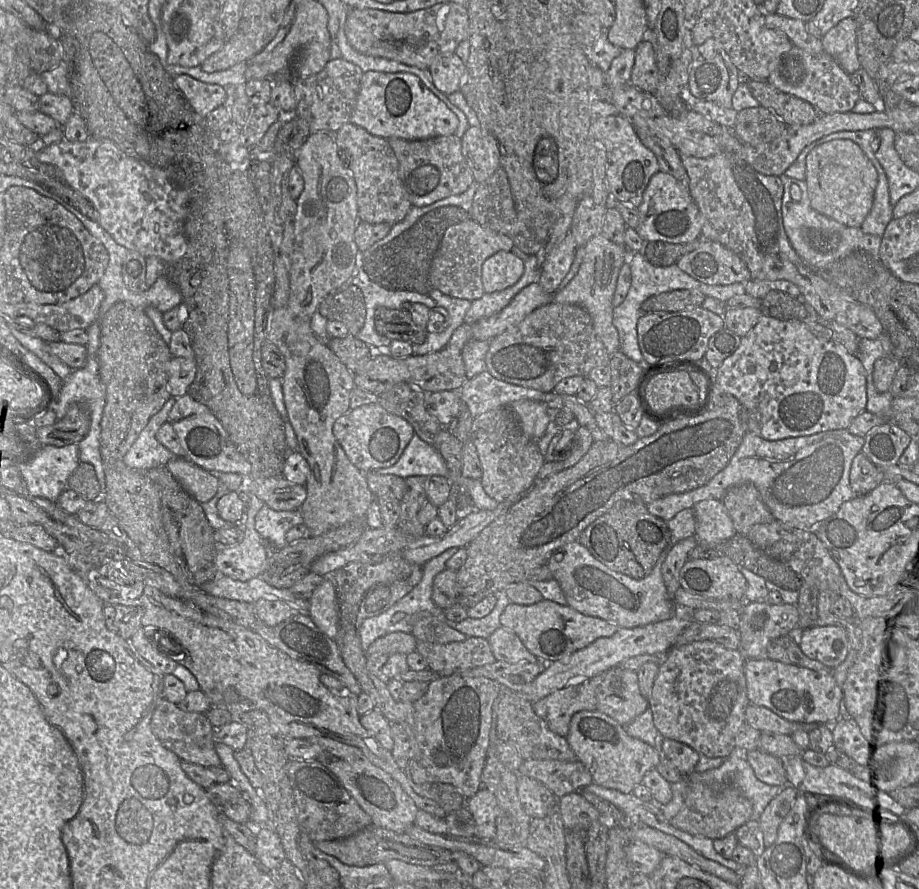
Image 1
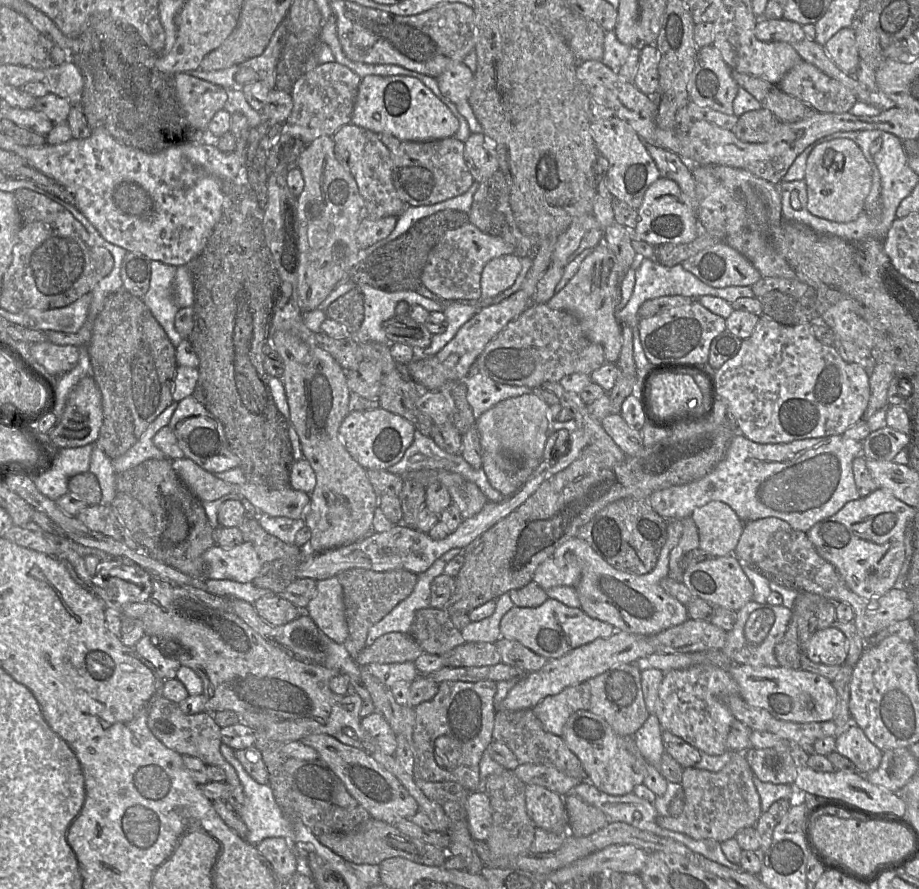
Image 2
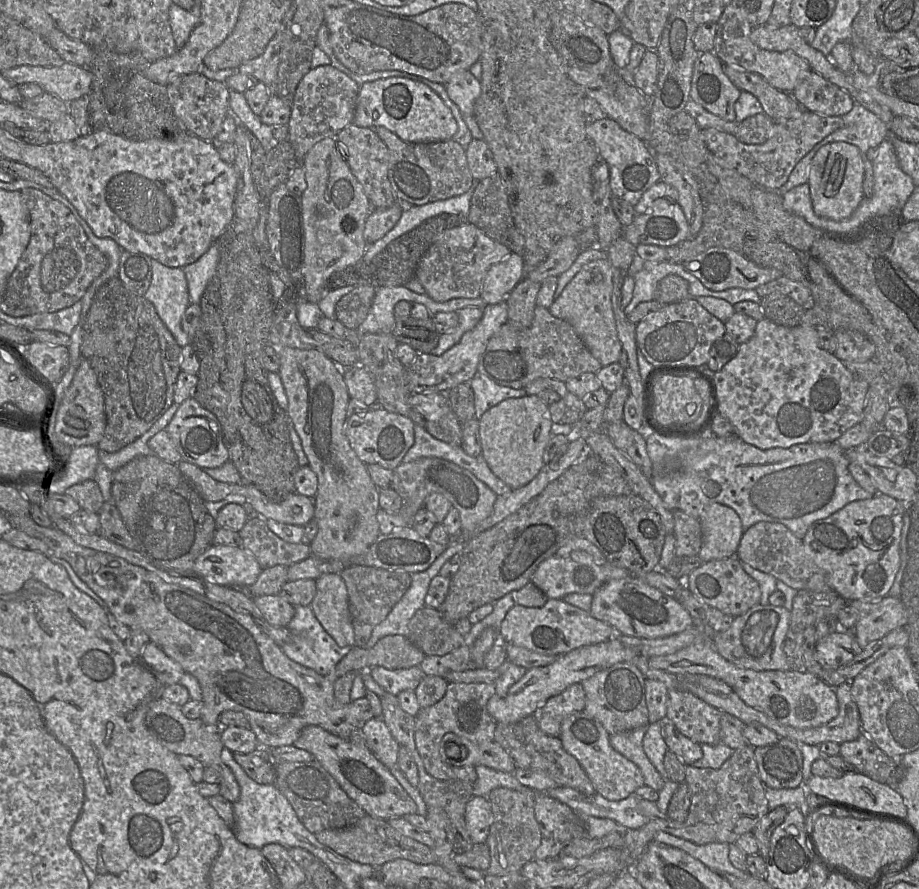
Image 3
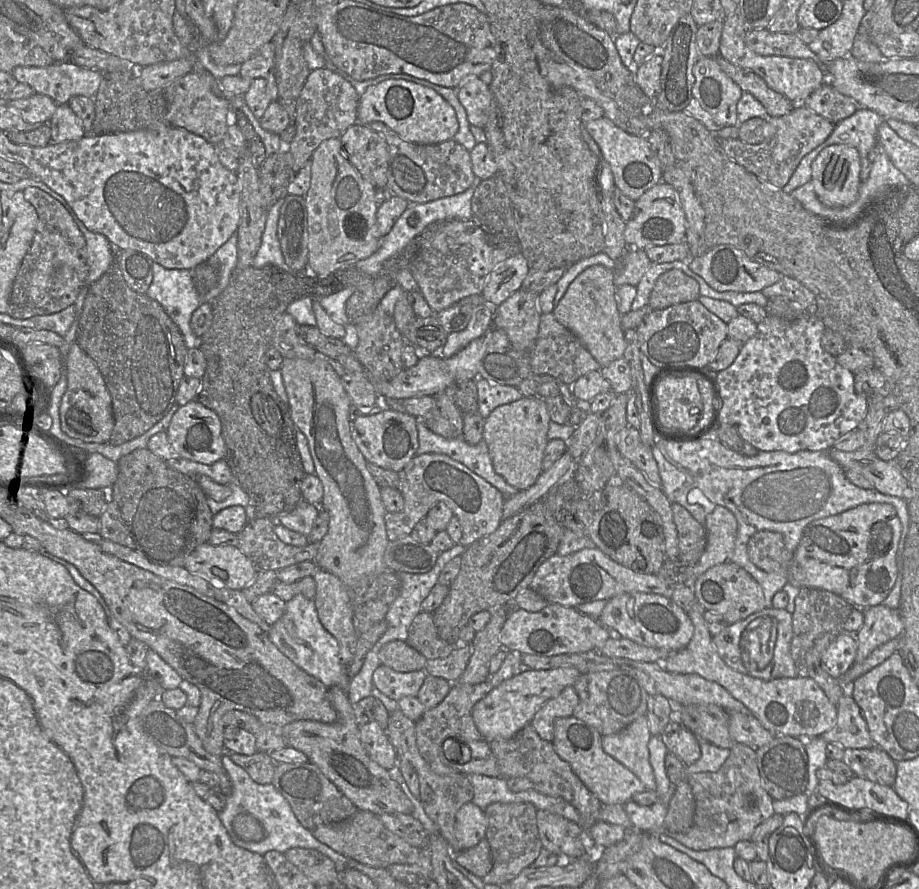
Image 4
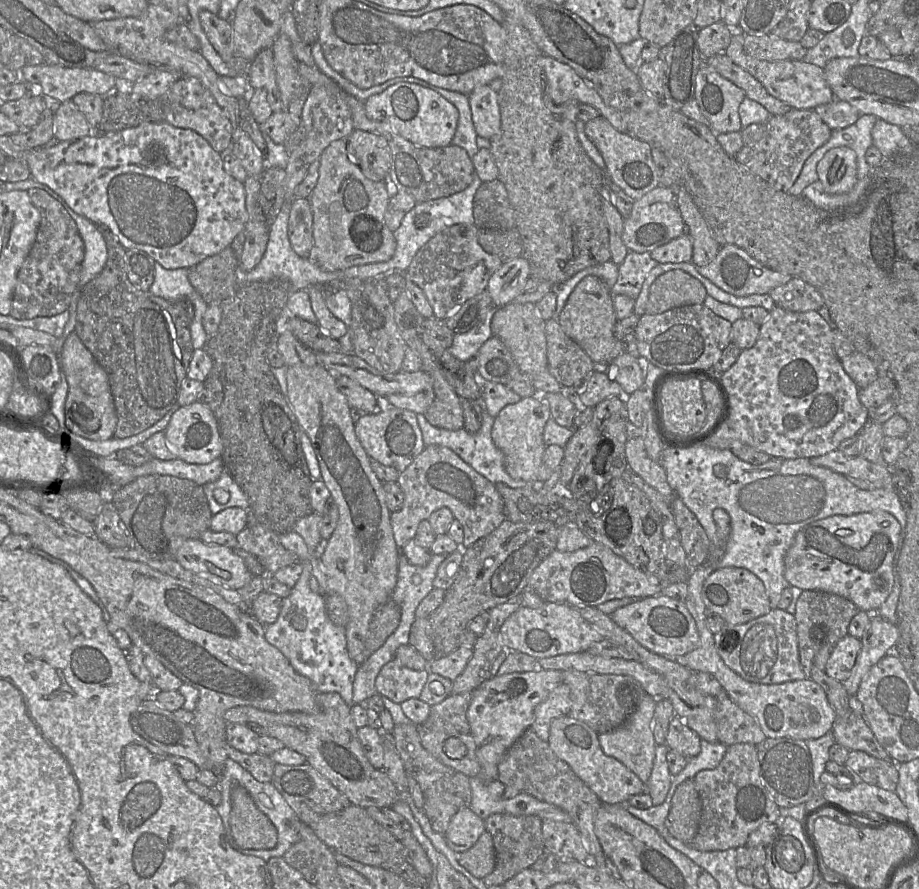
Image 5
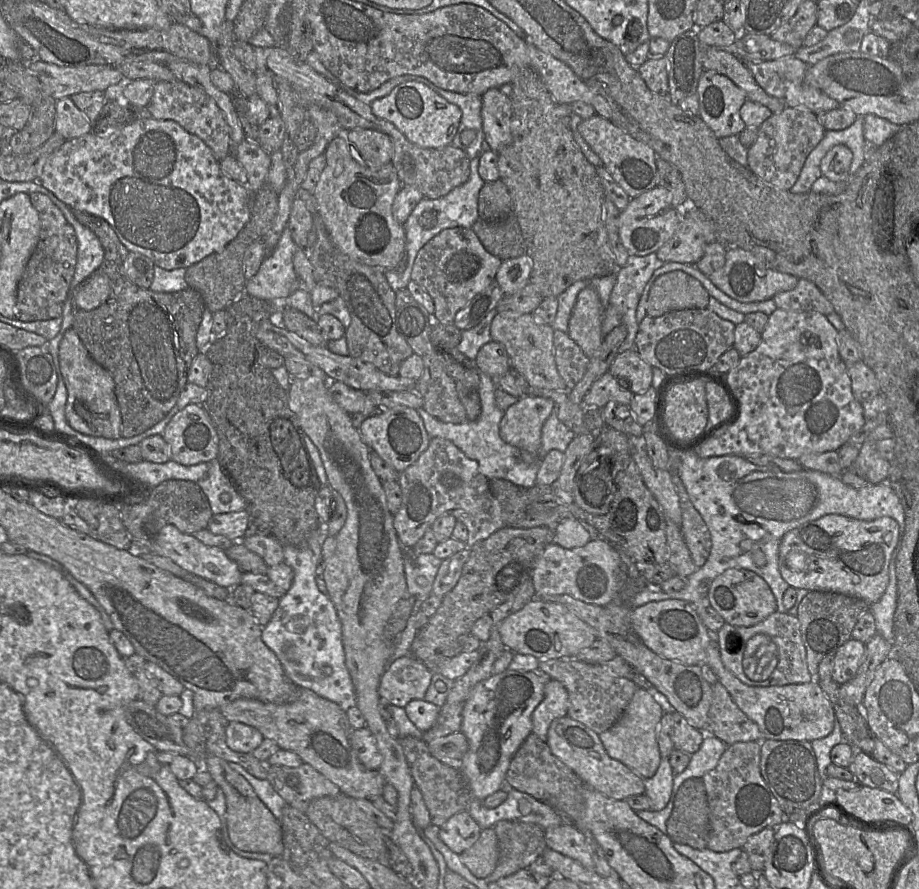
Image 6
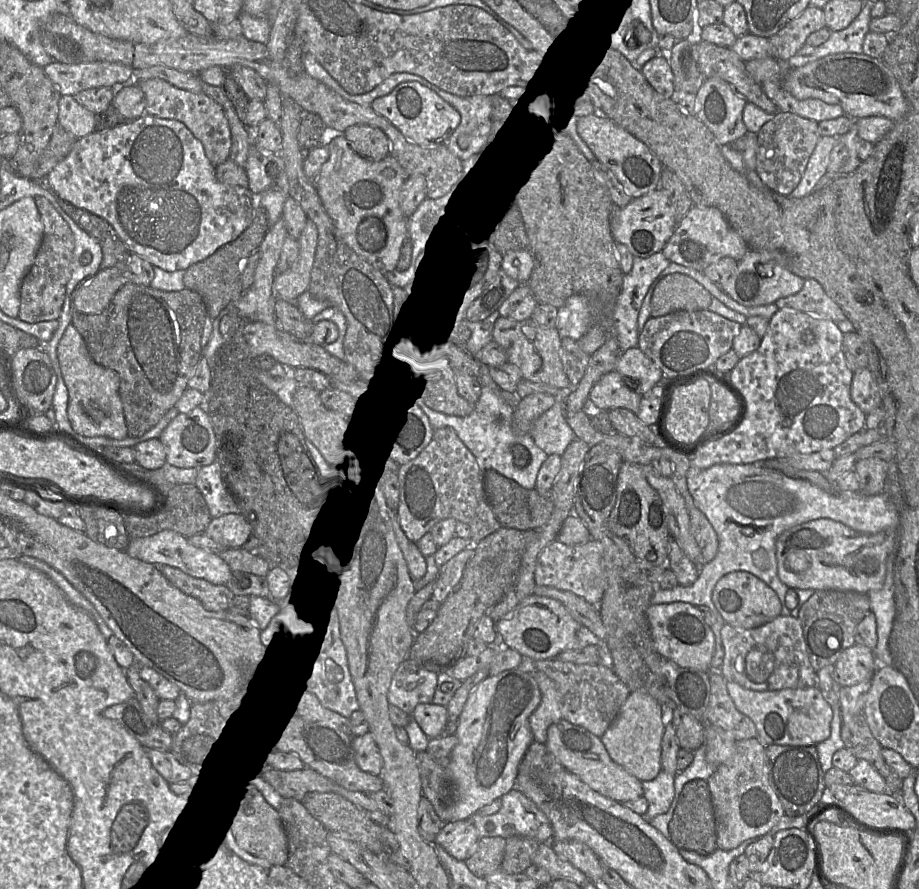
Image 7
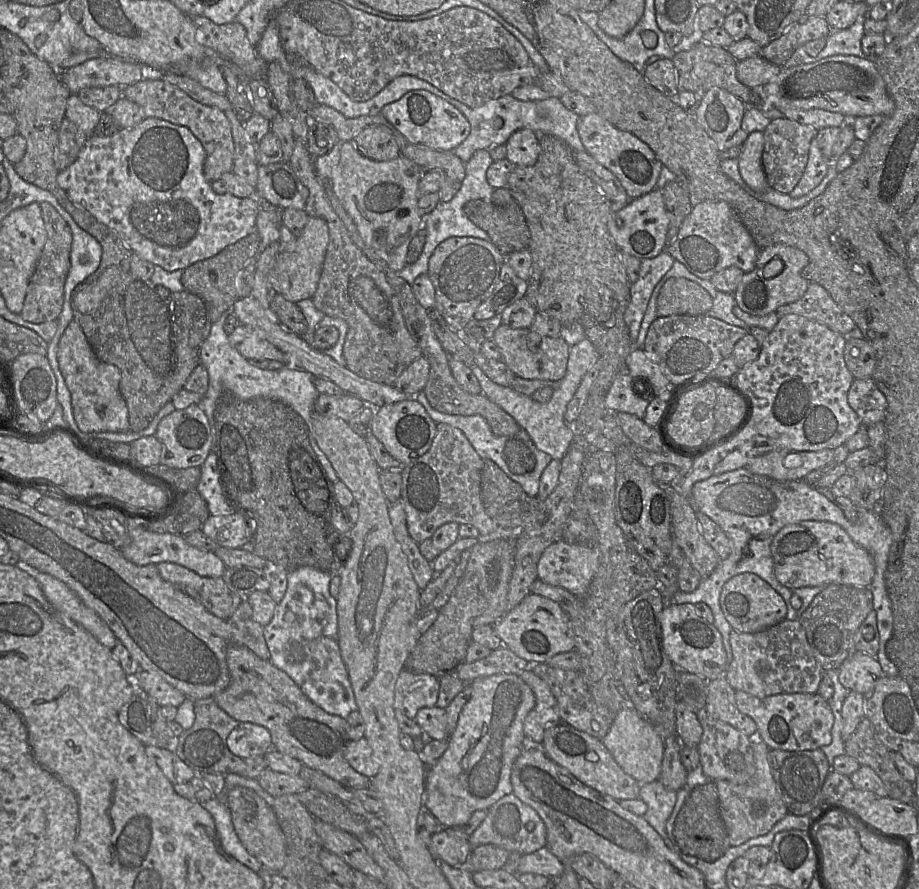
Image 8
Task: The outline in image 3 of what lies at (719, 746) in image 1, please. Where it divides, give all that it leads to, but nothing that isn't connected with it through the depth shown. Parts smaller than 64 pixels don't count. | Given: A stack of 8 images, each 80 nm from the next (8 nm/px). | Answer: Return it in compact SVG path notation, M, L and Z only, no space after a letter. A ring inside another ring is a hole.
M668 690L666 721L694 742L710 745L721 743L722 713L688 691Z

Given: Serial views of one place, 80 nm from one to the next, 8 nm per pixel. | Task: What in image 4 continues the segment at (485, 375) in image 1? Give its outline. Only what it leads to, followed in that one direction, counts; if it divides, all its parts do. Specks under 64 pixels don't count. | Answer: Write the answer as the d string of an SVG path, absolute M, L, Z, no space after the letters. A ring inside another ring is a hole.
M478 377L475 380L478 396L477 411L483 418L498 406L508 404L523 397L522 393L514 386L501 385Z

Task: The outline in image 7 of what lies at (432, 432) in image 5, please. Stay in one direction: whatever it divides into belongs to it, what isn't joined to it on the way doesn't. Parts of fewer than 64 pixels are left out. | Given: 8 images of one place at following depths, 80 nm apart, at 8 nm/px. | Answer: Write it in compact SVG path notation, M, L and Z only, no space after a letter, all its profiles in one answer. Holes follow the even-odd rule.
M481 365L478 381L481 386L481 396L475 405L473 412L466 417L440 415L431 411L424 402L419 399L417 406L431 424L433 429L452 428L459 439L474 455L479 467L484 472L492 469L501 475L516 481L526 489L536 489L536 479L541 465L548 455L540 449L529 433L516 434L512 428L514 407L506 403L499 394L499 388L489 375L489 367ZM522 445L530 453L530 462L524 468L514 465L512 448Z

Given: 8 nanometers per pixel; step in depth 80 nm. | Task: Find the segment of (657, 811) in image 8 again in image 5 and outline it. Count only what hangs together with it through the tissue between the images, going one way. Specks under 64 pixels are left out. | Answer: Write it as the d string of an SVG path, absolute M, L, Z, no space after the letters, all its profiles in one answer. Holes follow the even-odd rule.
M656 744L652 773L646 784L646 791L651 796L653 805L660 805L665 801L671 786L673 776L667 764L668 751L666 744Z

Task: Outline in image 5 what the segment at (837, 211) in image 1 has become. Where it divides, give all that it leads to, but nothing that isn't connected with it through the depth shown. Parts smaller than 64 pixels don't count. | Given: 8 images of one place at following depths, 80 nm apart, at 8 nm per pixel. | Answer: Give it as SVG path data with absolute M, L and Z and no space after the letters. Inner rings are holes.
M849 147L828 150L817 164L818 180L828 194L849 192L857 182L857 155Z

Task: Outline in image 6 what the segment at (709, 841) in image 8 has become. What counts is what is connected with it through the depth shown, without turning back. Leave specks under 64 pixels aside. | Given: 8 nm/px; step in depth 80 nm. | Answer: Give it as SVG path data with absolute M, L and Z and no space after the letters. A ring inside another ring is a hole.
M689 778L679 787L670 817L667 835L673 843L705 849L710 822L706 788L702 778Z

